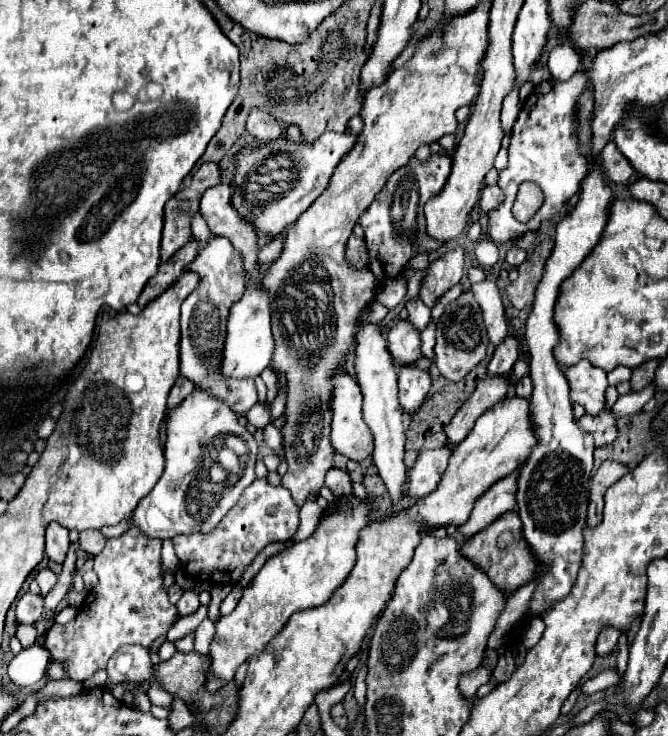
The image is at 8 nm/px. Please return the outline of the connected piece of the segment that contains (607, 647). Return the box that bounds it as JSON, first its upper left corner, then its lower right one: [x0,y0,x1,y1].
[596,628,620,656]

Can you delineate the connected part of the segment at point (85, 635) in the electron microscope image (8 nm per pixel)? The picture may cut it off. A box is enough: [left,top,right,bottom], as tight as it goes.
[44,528,178,682]

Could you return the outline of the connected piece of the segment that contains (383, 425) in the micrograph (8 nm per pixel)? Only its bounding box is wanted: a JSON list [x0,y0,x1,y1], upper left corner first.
[356,324,408,502]

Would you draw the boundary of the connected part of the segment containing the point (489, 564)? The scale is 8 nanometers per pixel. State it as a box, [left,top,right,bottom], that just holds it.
[460,512,536,594]

